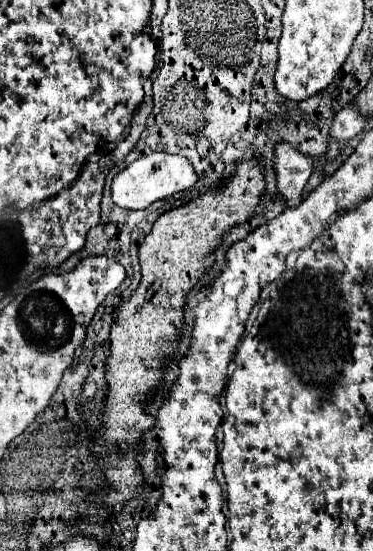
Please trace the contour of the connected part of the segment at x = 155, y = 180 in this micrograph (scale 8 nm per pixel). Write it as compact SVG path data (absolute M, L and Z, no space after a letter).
M149 153L141 155L137 161L127 165L121 173L115 175L111 195L113 201L123 209L147 209L151 203L171 197L175 193L187 191L197 181L197 173L189 159L169 153Z

